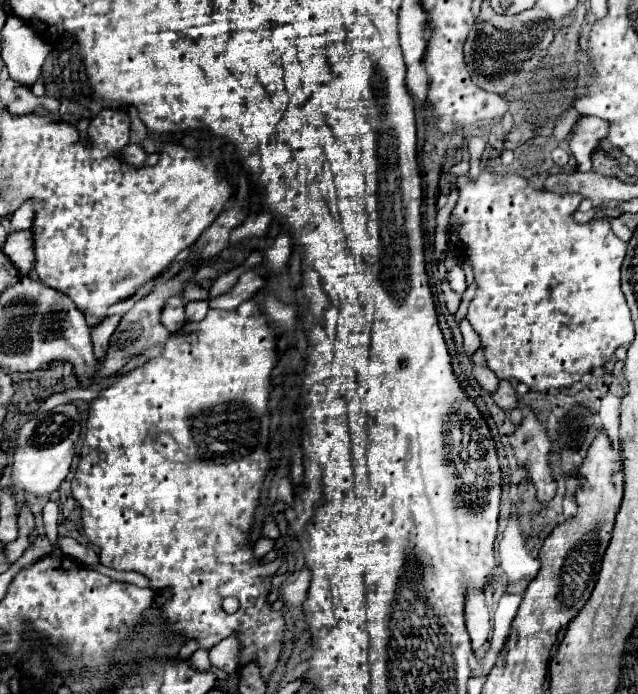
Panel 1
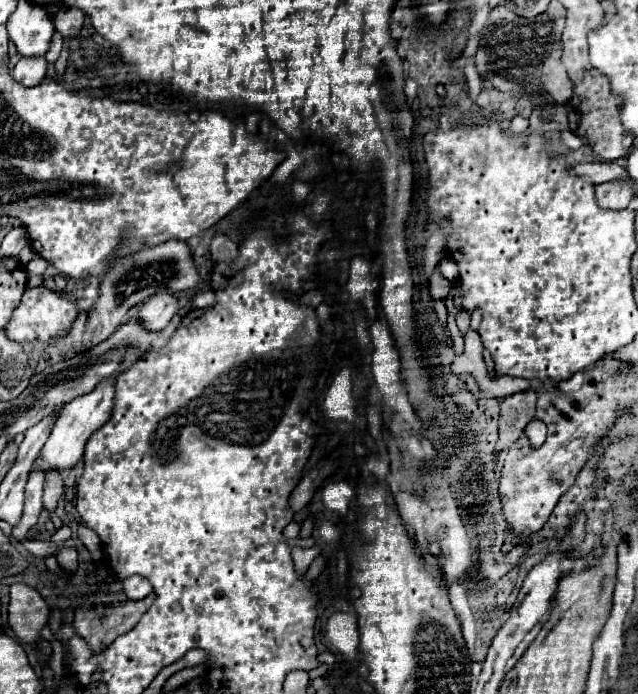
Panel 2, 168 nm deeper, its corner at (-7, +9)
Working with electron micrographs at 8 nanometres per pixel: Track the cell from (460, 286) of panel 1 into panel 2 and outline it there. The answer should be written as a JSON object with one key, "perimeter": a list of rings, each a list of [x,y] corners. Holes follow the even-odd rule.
{"perimeter":[[[443,257],[443,259],[439,261],[439,273],[441,273],[445,279],[449,279],[451,283],[455,283],[455,281],[457,281],[457,263],[451,261],[451,259],[447,259],[447,257]]]}

